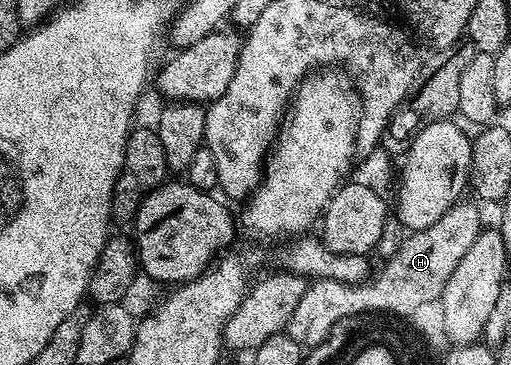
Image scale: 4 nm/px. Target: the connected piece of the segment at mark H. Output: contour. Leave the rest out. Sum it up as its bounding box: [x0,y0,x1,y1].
[288,201,484,349]

